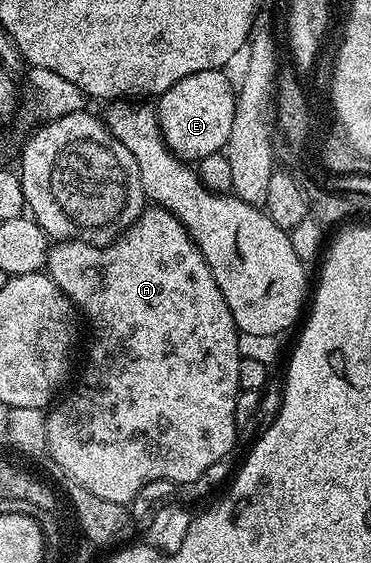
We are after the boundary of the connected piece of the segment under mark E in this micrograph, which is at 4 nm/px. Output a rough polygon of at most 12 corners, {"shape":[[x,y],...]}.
{"shape":[[224,69],[156,99],[157,127],[186,164],[222,153],[237,95]]}

